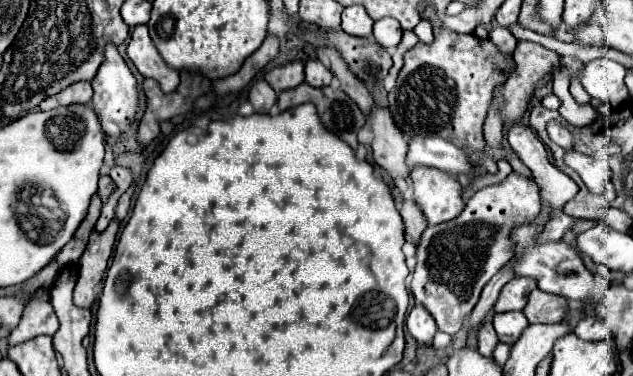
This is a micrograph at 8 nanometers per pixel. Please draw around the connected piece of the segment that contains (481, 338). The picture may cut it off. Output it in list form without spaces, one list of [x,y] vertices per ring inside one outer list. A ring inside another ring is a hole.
[[[490,318],[482,322],[482,326],[478,328],[476,336],[478,336],[478,350],[480,350],[480,354],[490,358],[490,356],[492,356],[494,346],[498,344],[498,338],[496,338],[496,332],[494,332],[494,328],[492,328]]]

